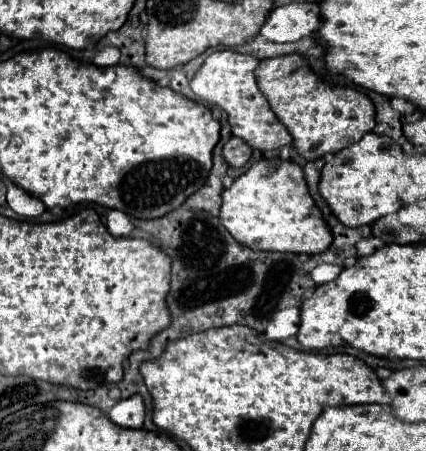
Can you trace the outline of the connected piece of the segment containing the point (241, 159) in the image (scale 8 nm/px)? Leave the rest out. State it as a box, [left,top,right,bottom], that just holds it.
[224,137,252,167]

